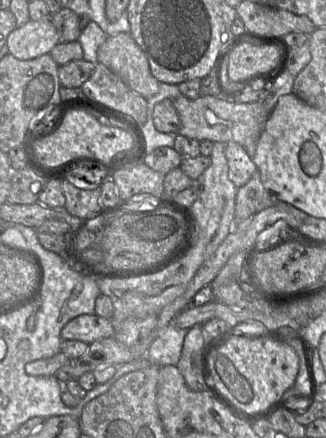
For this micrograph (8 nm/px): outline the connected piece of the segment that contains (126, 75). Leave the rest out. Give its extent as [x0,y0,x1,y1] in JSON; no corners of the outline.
[98,33,160,99]

